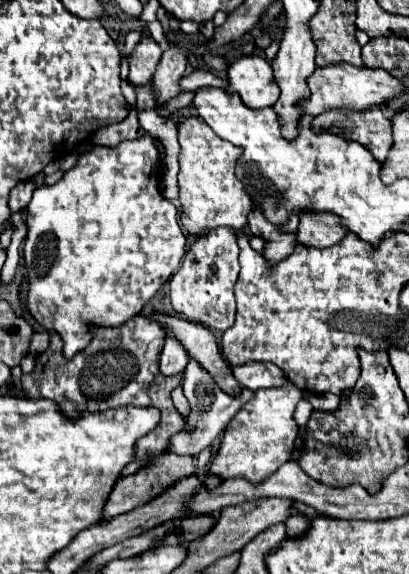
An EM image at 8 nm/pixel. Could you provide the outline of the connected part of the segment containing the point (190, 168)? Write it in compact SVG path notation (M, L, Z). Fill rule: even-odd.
M183 116L179 126L179 200L181 200L181 226L189 234L203 234L213 226L229 226L229 228L245 228L247 214L253 208L249 194L243 188L243 182L235 176L235 166L241 156L241 148L225 142L205 126L195 116Z

